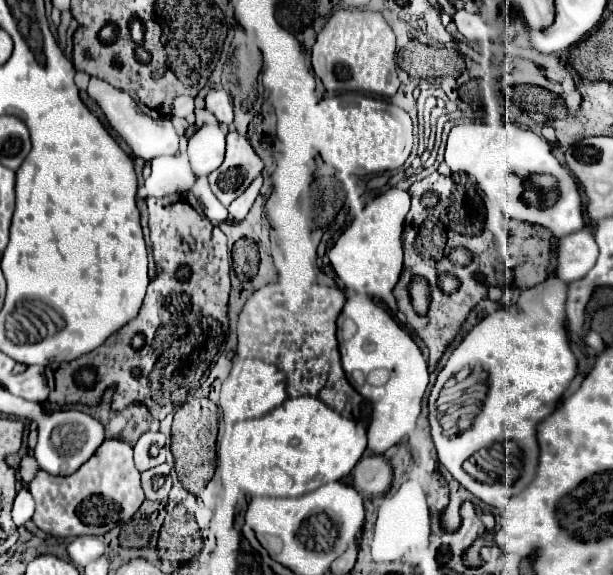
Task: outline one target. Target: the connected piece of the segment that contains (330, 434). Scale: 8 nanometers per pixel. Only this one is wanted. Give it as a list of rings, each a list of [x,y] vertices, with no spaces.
[[[287,398],[269,414],[233,426],[231,448],[237,454],[241,488],[251,496],[303,496],[327,482],[349,476],[367,448],[361,422],[343,418],[319,398]]]

